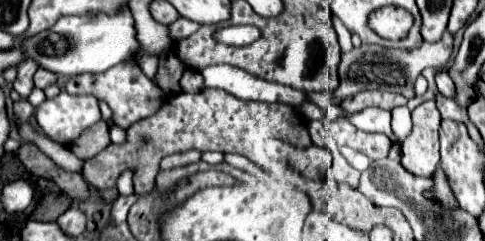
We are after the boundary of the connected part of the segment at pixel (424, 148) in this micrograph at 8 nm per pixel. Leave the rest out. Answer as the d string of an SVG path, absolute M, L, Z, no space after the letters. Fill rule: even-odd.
M424 101L412 111L412 133L402 143L402 165L422 177L432 177L440 153L438 153L438 125L440 113L434 101Z

